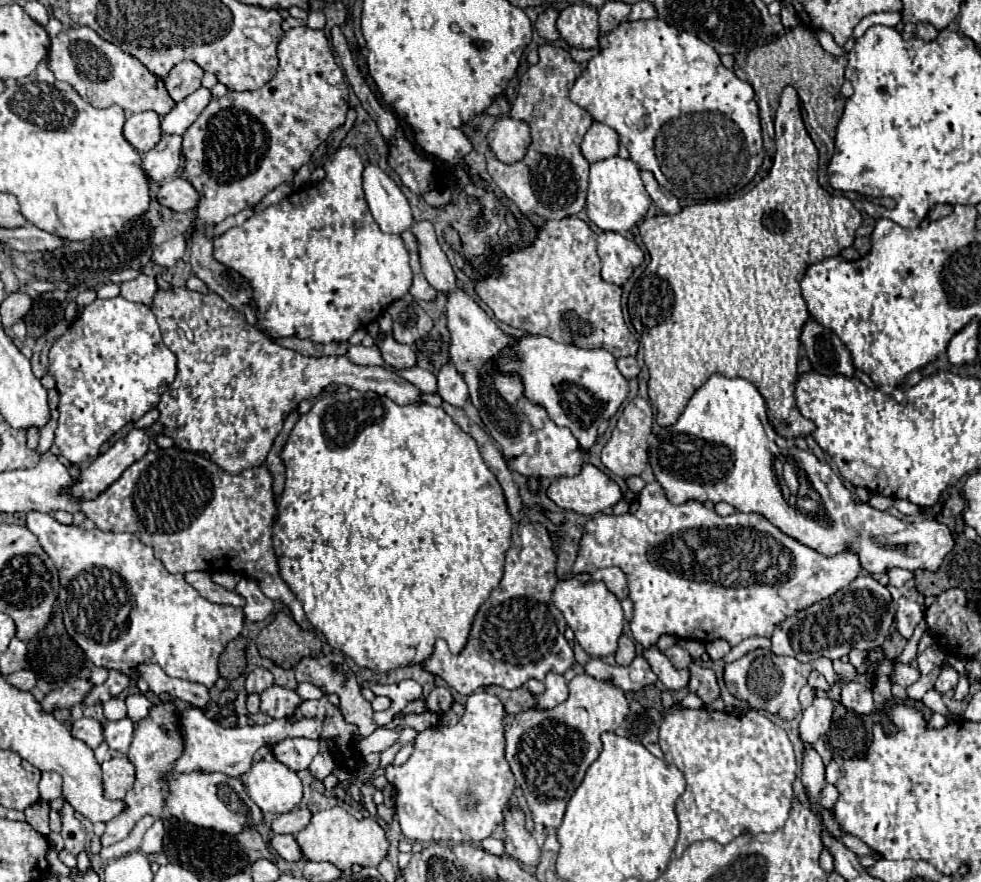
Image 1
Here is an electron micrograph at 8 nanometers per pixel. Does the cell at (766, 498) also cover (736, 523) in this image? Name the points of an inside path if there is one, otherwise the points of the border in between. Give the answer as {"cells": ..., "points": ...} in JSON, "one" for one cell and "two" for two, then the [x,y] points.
{"cells":"two","points":[[736,511],[744,512],[745,514],[761,514],[773,526],[787,534],[787,536],[795,538],[797,542],[823,555]]}

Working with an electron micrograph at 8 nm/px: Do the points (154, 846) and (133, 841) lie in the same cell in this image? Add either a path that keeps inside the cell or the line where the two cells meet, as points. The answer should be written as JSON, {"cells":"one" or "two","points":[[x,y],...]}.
{"cells":"two","points":[[140,851],[143,836],[145,835],[145,832],[155,823],[156,819]]}

